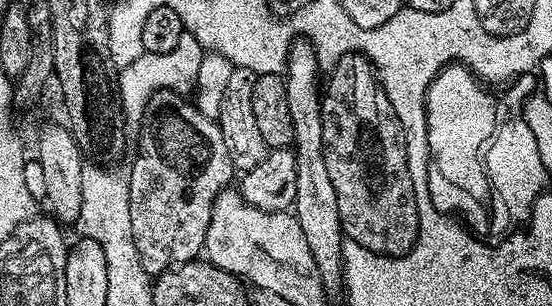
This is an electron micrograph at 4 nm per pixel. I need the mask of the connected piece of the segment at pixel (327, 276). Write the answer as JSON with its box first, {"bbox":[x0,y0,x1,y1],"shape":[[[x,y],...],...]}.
{"bbox":[284,38,344,290],"shape":[[[304,38],[295,39],[288,53],[284,71],[288,108],[292,115],[294,132],[293,149],[297,156],[296,200],[294,215],[304,231],[313,260],[320,269],[323,286],[328,290],[339,289],[342,283],[342,243],[344,235],[336,203],[336,190],[329,179],[324,163],[323,122],[321,110],[320,65],[311,43]]]}

